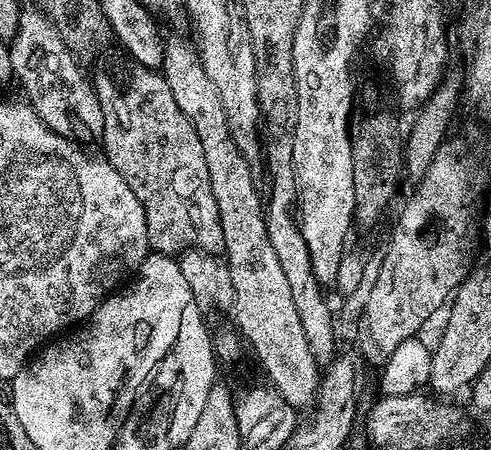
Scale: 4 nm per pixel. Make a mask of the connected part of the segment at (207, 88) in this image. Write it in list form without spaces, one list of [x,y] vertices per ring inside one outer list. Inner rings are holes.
[[[168,38],[163,45],[163,65],[161,74],[166,79],[169,89],[173,93],[173,101],[177,101],[181,113],[189,118],[201,140],[201,147],[205,154],[205,163],[208,166],[211,192],[217,201],[218,219],[221,221],[223,255],[230,271],[231,283],[234,289],[233,315],[237,323],[236,328],[242,338],[255,349],[264,371],[271,379],[270,384],[278,396],[290,404],[294,409],[301,411],[303,407],[309,408],[318,400],[321,386],[321,371],[319,364],[309,349],[305,338],[305,329],[302,328],[301,319],[297,314],[293,295],[289,293],[289,281],[286,280],[285,271],[273,250],[268,239],[266,216],[263,210],[261,197],[255,191],[255,183],[251,173],[250,162],[244,158],[236,143],[232,141],[228,123],[225,121],[225,105],[221,101],[221,93],[217,93],[217,85],[209,81],[209,73],[205,73],[203,60],[194,46],[190,47],[181,39]]]

